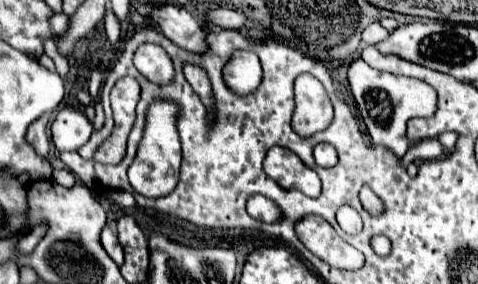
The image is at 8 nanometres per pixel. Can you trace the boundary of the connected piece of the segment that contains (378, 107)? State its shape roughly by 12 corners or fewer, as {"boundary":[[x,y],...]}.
{"boundary":[[362,58],[348,82],[374,144],[404,156],[406,122],[436,92]]}

